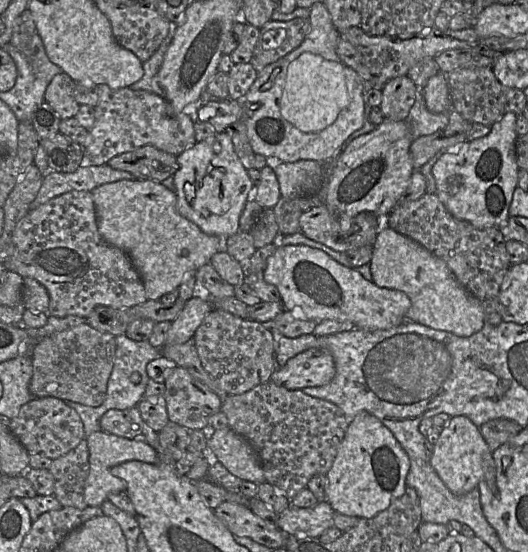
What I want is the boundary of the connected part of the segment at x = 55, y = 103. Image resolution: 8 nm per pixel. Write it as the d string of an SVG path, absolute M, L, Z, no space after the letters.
M60 72L52 78L45 90L45 102L53 108L61 120L75 117L80 109L74 97L76 85L77 83L65 72Z

